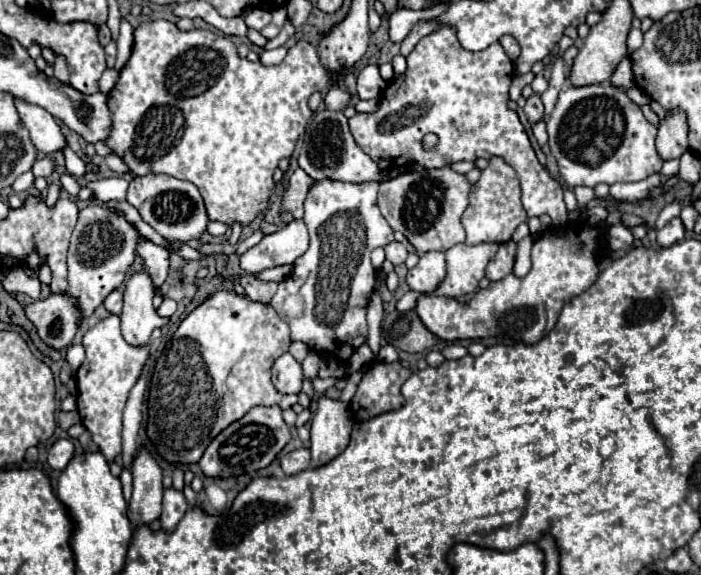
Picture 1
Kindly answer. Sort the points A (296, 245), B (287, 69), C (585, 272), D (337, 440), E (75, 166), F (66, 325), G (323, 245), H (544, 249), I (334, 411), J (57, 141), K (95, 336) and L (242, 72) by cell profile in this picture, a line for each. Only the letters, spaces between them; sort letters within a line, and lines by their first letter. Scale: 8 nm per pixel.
A
B L
C H
D I
E
F
G
J
K

